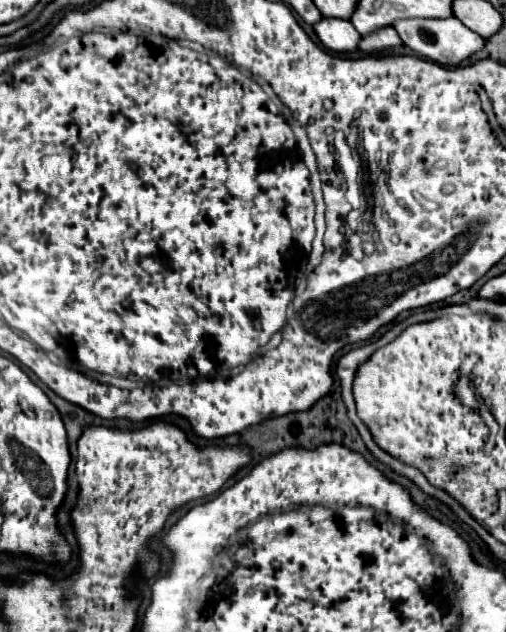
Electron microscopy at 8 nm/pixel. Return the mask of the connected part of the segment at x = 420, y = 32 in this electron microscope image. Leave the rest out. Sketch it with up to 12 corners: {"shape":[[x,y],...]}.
{"shape":[[399,20],[403,44],[459,66],[487,44],[455,20]]}

